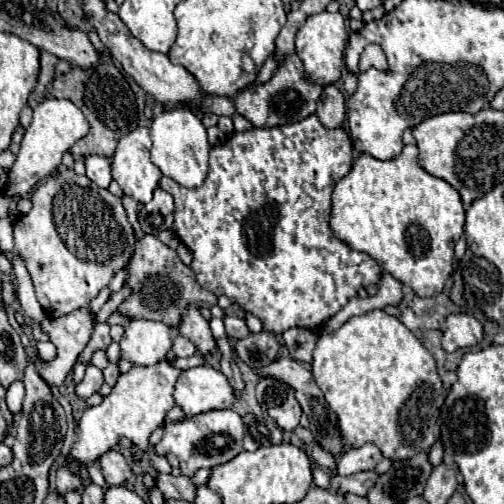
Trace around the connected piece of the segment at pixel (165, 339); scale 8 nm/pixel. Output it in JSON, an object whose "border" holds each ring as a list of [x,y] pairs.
{"border":[[[131,320],[119,344],[121,344],[121,356],[127,358],[131,364],[153,366],[159,360],[163,360],[171,350],[171,328],[157,320]]]}

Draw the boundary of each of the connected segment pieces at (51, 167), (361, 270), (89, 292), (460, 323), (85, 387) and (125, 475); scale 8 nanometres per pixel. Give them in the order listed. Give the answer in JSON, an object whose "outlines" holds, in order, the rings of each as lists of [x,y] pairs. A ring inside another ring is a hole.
{"outlines":[[[[47,98],[43,100],[35,110],[33,110],[33,122],[25,130],[23,140],[21,140],[21,150],[17,154],[17,160],[9,172],[9,182],[5,194],[9,198],[19,198],[28,196],[38,182],[53,174],[59,164],[63,154],[83,136],[89,132],[89,122],[83,116],[83,112],[71,102],[71,100],[57,100],[57,98]]],[[[313,114],[301,122],[295,122],[295,124],[287,124],[287,126],[275,126],[275,128],[253,128],[249,132],[233,132],[225,144],[221,146],[213,146],[211,148],[211,158],[209,158],[209,172],[207,172],[207,178],[205,182],[199,186],[199,188],[183,188],[181,184],[177,184],[175,180],[163,176],[159,186],[163,190],[167,190],[173,200],[175,200],[175,224],[173,224],[173,232],[179,236],[179,240],[191,250],[193,254],[193,272],[197,276],[197,282],[221,296],[225,294],[233,304],[241,306],[243,310],[251,312],[253,316],[257,316],[261,322],[263,322],[263,330],[267,332],[273,332],[273,334],[283,334],[285,330],[289,328],[307,328],[307,330],[313,330],[313,332],[321,332],[327,324],[327,320],[331,316],[335,316],[345,304],[347,304],[347,296],[355,294],[359,286],[371,286],[371,284],[377,284],[379,282],[379,266],[377,262],[363,254],[363,252],[357,252],[353,250],[349,244],[341,242],[331,226],[329,226],[329,220],[331,220],[331,210],[333,210],[333,204],[331,204],[331,194],[333,194],[333,188],[335,184],[349,174],[351,170],[351,164],[353,164],[353,156],[351,156],[351,140],[347,136],[347,132],[343,128],[335,128],[335,130],[327,130],[323,128],[323,124],[319,122],[319,118]]],[[[61,166],[33,192],[31,212],[15,222],[13,254],[25,260],[43,310],[51,318],[59,318],[87,306],[115,272],[129,264],[137,240],[121,198],[99,188],[87,176]],[[41,220],[53,222],[41,224]]],[[[459,312],[459,314],[451,314],[447,318],[447,330],[443,332],[443,348],[447,352],[455,352],[459,348],[467,348],[467,346],[475,346],[479,342],[483,342],[485,338],[485,330],[483,324],[467,312]]],[[[87,364],[85,378],[83,378],[83,382],[81,382],[81,384],[77,384],[77,386],[75,386],[75,392],[77,392],[77,396],[79,396],[79,398],[87,400],[91,394],[99,392],[101,384],[103,384],[103,372],[101,372],[99,368],[95,368],[93,364]]],[[[111,448],[111,452],[105,452],[103,456],[99,456],[97,464],[103,472],[103,478],[105,478],[107,486],[121,486],[131,476],[131,470],[129,470],[129,464],[127,464],[125,456],[115,448]]]]}

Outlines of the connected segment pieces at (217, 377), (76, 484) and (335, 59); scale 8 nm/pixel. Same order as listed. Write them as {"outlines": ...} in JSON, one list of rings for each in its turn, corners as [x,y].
{"outlines":[[[[209,364],[183,370],[173,396],[187,416],[217,408],[233,408],[237,402],[237,392],[227,376]]],[[[63,466],[63,468],[57,470],[57,488],[59,488],[59,492],[67,492],[67,490],[73,490],[73,488],[81,490],[81,486],[83,486],[81,476],[71,474],[67,470],[67,466]]],[[[319,12],[307,18],[307,22],[303,24],[303,28],[297,32],[295,38],[295,50],[297,56],[301,58],[309,80],[317,82],[317,84],[333,84],[341,78],[341,66],[343,66],[343,52],[349,40],[349,30],[345,28],[345,18],[335,12]]]]}

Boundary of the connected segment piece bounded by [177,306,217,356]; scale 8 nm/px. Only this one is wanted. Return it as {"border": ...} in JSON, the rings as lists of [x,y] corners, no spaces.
{"border":[[[187,306],[177,330],[179,330],[179,334],[187,336],[197,346],[197,350],[205,356],[217,348],[217,344],[211,336],[211,330],[209,330],[209,322],[201,316],[197,306]]]}

